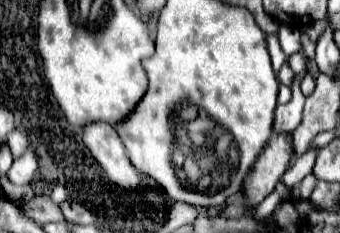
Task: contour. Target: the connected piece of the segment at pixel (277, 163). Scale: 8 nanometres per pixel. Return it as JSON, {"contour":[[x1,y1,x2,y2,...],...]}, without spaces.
{"contour":[[280,134,274,136,264,150,260,152,260,158,254,164,254,170,244,180,244,196,250,204,260,204,276,186,276,182,286,172,292,158,292,146,290,138]]}

